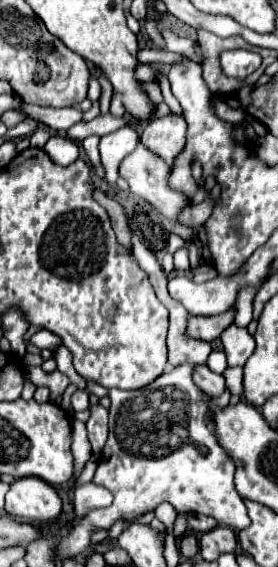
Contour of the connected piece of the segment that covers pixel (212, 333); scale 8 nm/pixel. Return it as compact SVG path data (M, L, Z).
M229 308L223 314L217 316L191 316L189 318L189 336L213 342L219 338L219 334L233 324L233 318L237 314L237 308Z

